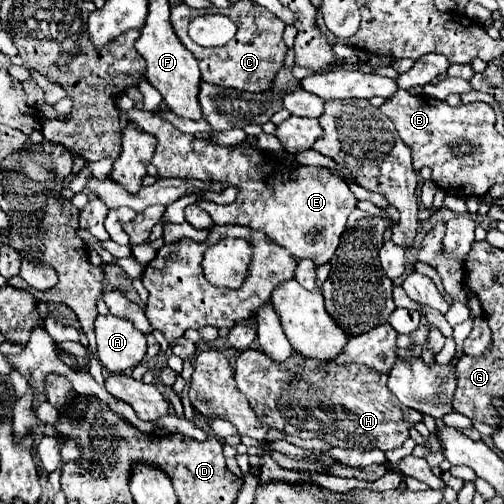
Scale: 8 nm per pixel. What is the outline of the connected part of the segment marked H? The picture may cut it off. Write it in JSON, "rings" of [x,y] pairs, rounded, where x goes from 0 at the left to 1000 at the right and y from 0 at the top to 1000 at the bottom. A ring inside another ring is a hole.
{"rings":[[[486,694],[470,710],[466,726],[466,754],[474,762],[474,774],[490,782],[498,810],[506,813],[510,829],[550,849],[565,861],[593,865],[593,869],[633,869],[641,877],[653,877],[657,885],[673,889],[708,889],[708,893],[736,893],[752,889],[760,897],[796,889],[800,877],[812,869],[812,849],[823,837],[835,837],[835,821],[827,821],[819,810],[800,806],[764,766],[768,746],[760,738],[748,738],[724,722],[669,722],[669,718],[637,718],[621,710],[605,710],[593,698],[585,698],[573,714],[562,714],[550,722],[546,714],[534,714],[526,698],[518,694]]]}

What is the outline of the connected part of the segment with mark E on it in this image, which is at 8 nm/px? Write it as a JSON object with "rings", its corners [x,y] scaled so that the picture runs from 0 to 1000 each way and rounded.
{"rings":[[[264,214],[240,230],[272,242],[288,262],[312,274],[312,298],[300,321],[312,329],[319,353],[391,353],[407,361],[427,357],[438,365],[474,369],[474,389],[454,409],[431,409],[419,401],[395,405],[431,448],[478,444],[502,456],[518,456],[546,484],[562,488],[581,512],[621,516],[625,532],[657,516],[685,456],[685,440],[708,409],[708,393],[673,349],[661,349],[645,333],[625,329],[593,329],[589,337],[565,333],[558,345],[550,345],[534,317],[506,317],[498,298],[482,290],[458,298],[450,290],[391,278],[379,266],[355,262],[343,246],[312,226]]]}

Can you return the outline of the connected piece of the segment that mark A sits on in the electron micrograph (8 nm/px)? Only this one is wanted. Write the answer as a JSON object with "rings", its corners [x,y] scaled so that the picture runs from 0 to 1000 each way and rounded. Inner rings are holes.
{"rings":[[[196,623],[188,639],[188,667],[196,714],[216,738],[268,730],[288,710],[288,667],[248,631]]]}

